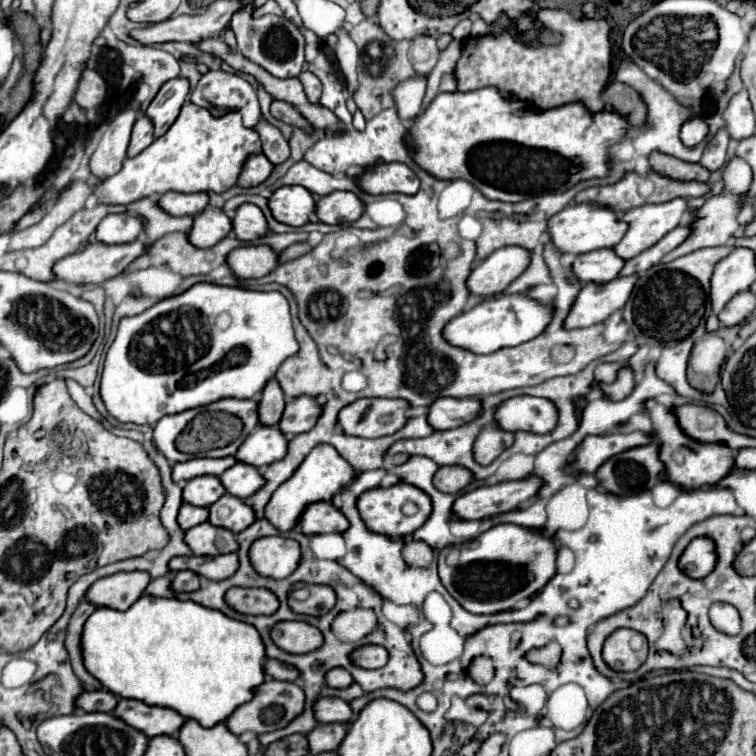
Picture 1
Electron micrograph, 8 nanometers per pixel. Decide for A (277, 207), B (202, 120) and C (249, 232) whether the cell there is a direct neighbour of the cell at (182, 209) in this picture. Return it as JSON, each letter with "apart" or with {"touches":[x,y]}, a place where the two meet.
{"A":"apart","B":{"touches":[184,192]},"C":"apart"}

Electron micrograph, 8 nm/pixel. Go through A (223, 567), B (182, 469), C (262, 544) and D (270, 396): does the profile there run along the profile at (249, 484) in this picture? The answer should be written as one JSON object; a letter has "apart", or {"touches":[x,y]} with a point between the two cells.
{"A":"apart","B":{"touches":[227,468]},"C":"apart","D":"apart"}

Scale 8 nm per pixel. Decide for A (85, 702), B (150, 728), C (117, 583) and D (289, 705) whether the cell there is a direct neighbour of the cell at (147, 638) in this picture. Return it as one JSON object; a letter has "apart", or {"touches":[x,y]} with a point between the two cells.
{"A":{"touches":[111,692]},"B":{"touches":[155,705]},"C":{"touches":[118,609]},"D":{"touches":[246,701]}}

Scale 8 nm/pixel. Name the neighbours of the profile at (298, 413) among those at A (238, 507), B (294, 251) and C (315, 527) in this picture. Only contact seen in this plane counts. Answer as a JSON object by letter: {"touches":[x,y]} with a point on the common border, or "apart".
{"A":"apart","B":"apart","C":"apart"}

